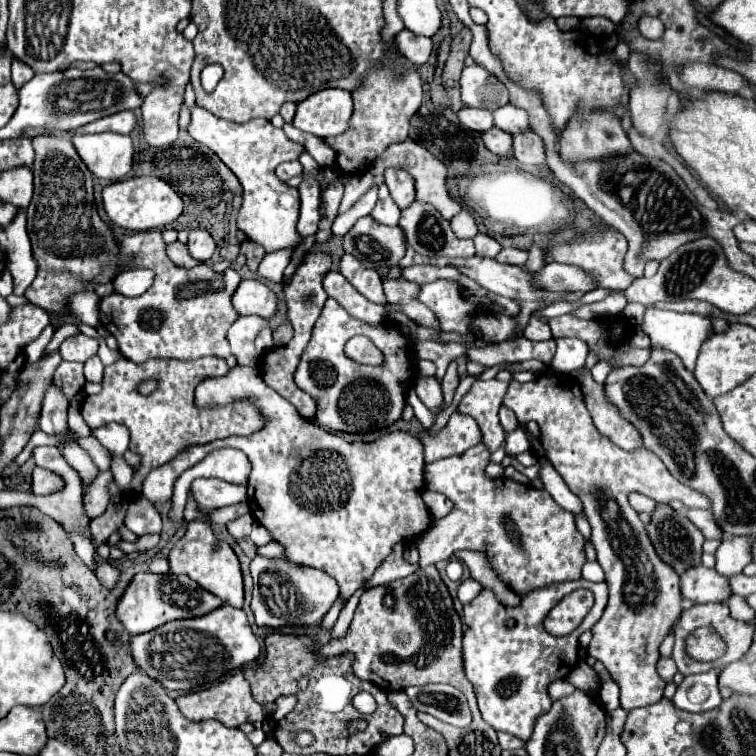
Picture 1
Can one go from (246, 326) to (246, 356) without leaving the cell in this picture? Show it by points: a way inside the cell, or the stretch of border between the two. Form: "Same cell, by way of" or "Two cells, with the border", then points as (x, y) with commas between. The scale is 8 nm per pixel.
Same cell, by way of (236, 340)

